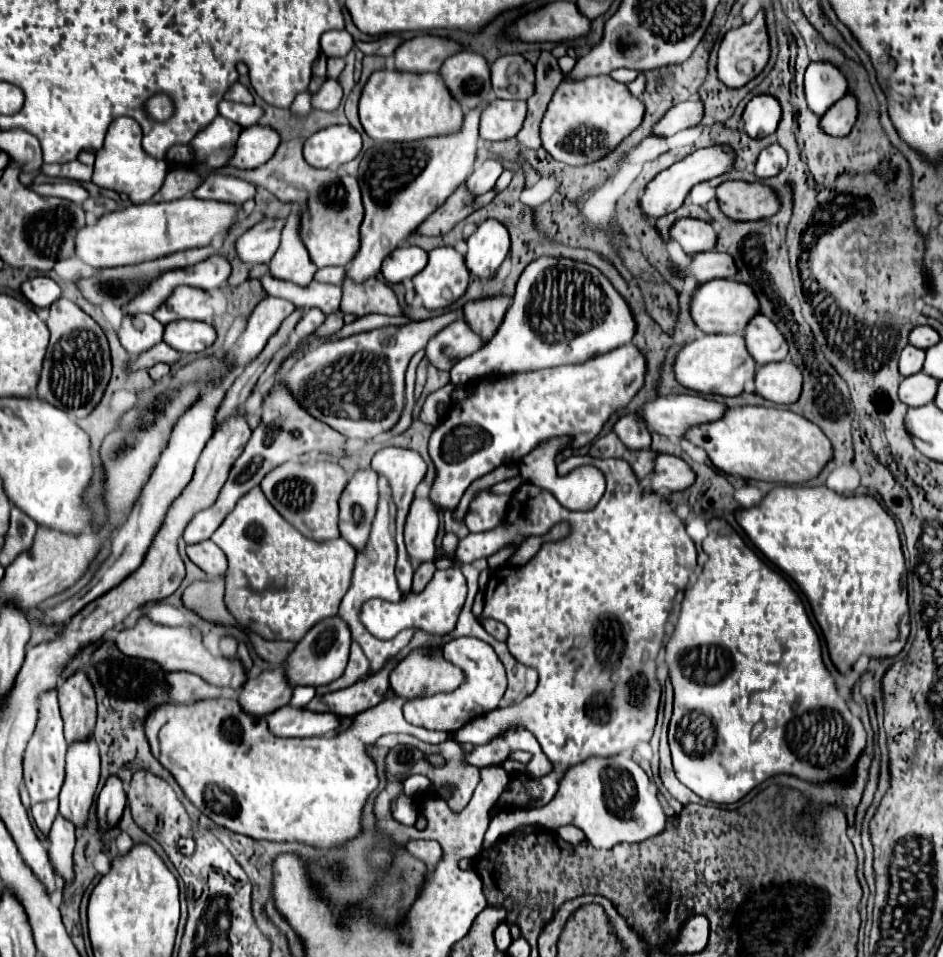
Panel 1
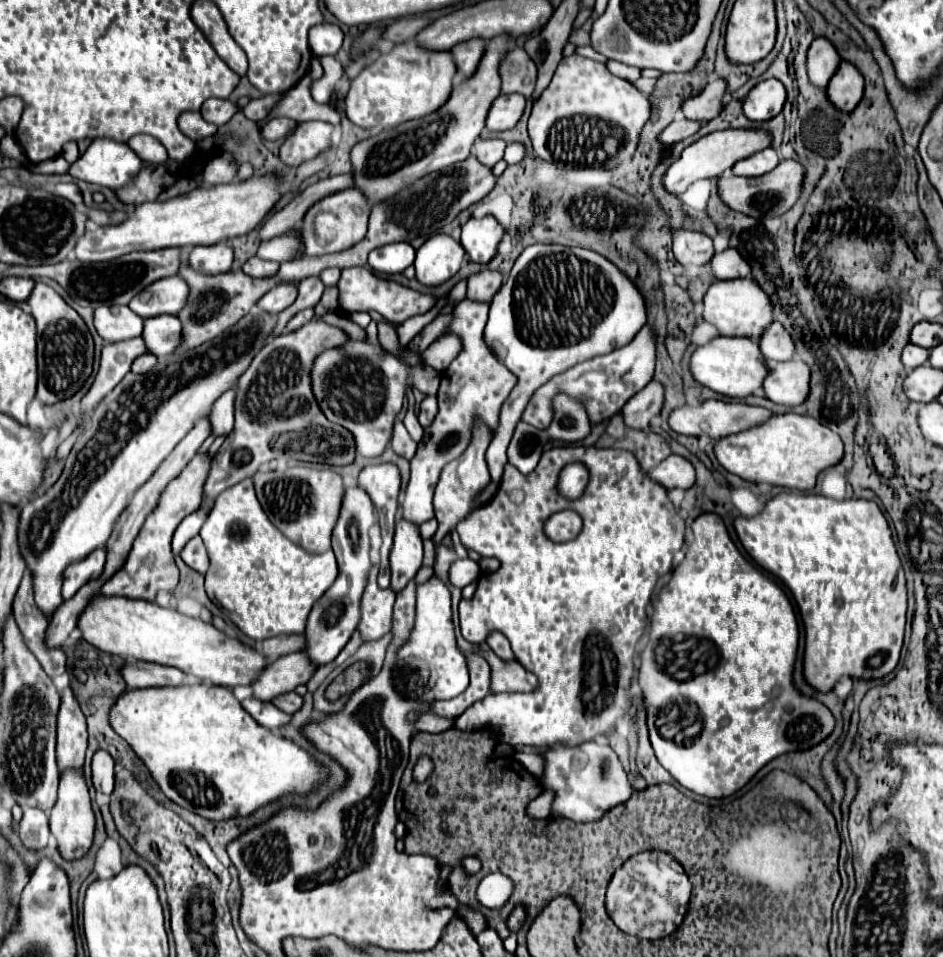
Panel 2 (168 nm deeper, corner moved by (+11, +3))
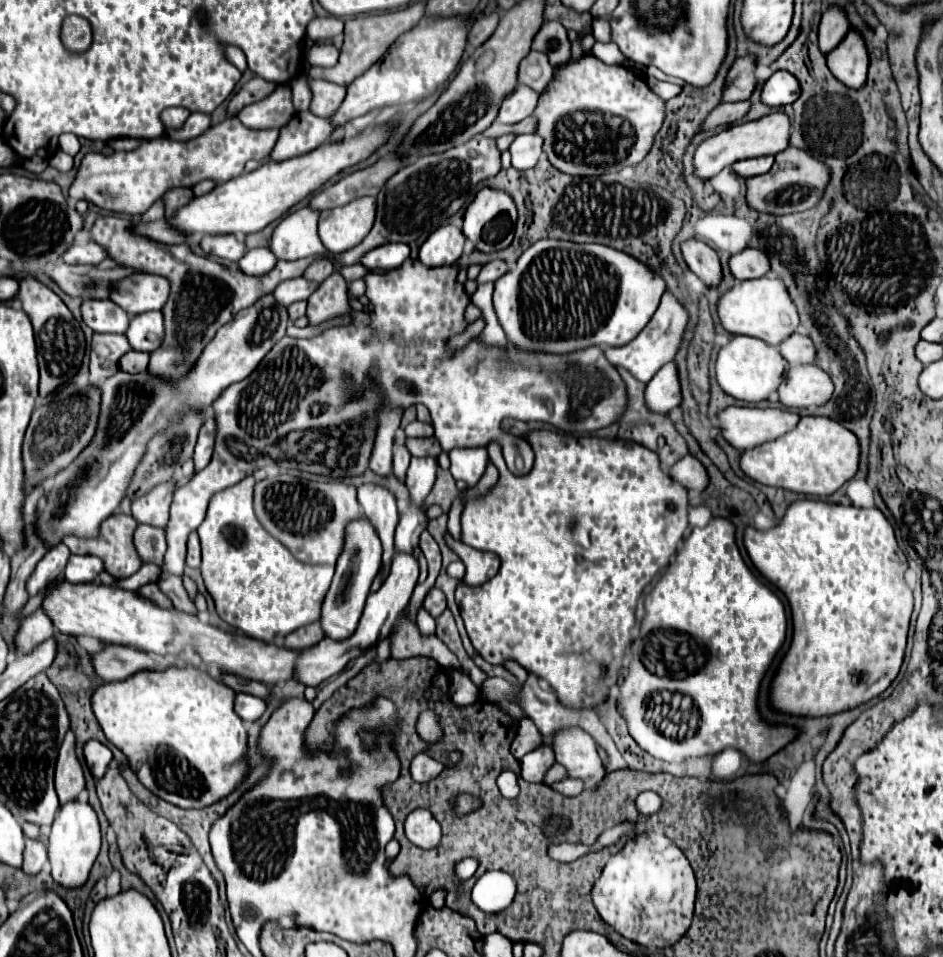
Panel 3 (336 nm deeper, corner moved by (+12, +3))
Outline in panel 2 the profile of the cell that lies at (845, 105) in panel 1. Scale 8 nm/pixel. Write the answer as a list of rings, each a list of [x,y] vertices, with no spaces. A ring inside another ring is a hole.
[[[841,62],[839,70],[827,84],[827,98],[841,112],[851,112],[861,100],[861,96],[863,96],[863,76],[853,64]]]

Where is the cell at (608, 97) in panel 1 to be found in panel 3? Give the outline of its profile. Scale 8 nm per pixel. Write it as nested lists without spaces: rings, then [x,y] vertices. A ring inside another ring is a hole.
[[[582,56],[550,82],[534,114],[548,160],[560,172],[594,176],[614,166],[634,166],[646,158],[666,118],[666,102],[648,88],[644,74],[638,72],[636,78],[626,66],[608,66],[596,56]]]

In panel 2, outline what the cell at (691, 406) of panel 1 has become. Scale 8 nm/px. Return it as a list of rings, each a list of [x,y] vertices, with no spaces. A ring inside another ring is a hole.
[[[705,400],[699,406],[679,406],[669,414],[669,426],[673,432],[677,434],[685,434],[685,436],[709,436],[713,440],[721,438],[721,436],[729,436],[741,430],[747,430],[755,424],[761,424],[763,420],[767,420],[771,416],[769,410],[759,408],[759,406],[749,406],[743,402],[721,402],[721,400]]]

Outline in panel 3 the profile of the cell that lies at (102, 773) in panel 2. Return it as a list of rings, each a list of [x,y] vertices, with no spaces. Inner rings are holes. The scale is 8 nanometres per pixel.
[[[88,740],[84,744],[84,760],[86,760],[86,766],[90,766],[90,772],[100,778],[106,772],[108,762],[112,760],[112,752],[102,742]]]

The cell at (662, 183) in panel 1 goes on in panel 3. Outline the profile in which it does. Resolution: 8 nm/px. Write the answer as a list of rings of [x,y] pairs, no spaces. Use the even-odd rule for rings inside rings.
[[[772,112],[760,120],[754,122],[746,122],[740,126],[732,126],[728,130],[722,130],[720,134],[704,140],[696,154],[694,154],[694,166],[696,166],[696,174],[700,178],[712,178],[716,176],[722,168],[732,166],[738,160],[746,160],[746,158],[758,158],[758,156],[768,156],[768,154],[778,154],[782,150],[786,150],[788,142],[790,142],[790,118],[784,112]]]

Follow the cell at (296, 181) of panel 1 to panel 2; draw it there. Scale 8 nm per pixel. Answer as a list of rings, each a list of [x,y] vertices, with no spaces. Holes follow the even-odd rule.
[[[347,188],[341,192],[333,192],[319,202],[315,202],[303,220],[301,236],[303,236],[303,252],[305,256],[325,256],[343,252],[351,246],[355,246],[359,240],[363,240],[367,232],[367,220],[369,220],[369,202],[363,198],[363,194],[357,188]]]

